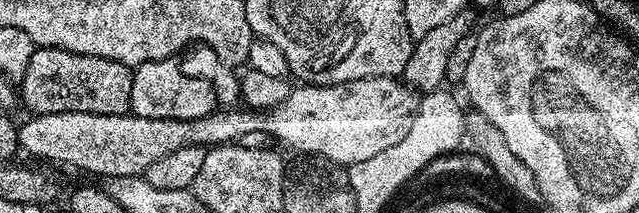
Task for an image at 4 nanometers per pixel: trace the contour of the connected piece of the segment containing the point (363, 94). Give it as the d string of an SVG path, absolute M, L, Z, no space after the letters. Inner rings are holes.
M366 77L336 85L304 84L302 87L292 88L287 100L266 111L248 111L243 107L219 107L209 115L199 116L193 120L153 119L132 113L121 116L97 116L89 112L40 113L28 116L28 121L18 126L19 147L24 154L32 153L35 157L45 157L49 161L57 161L93 175L101 175L100 178L106 179L121 175L140 176L150 164L162 156L180 150L181 147L234 144L239 141L241 135L265 131L276 142L284 141L289 148L300 149L300 154L320 153L318 156L324 162L346 167L353 163L361 163L361 159L370 159L380 151L386 151L393 147L393 143L401 143L401 139L405 139L409 127L415 122L417 110L419 97L410 85L393 77Z

